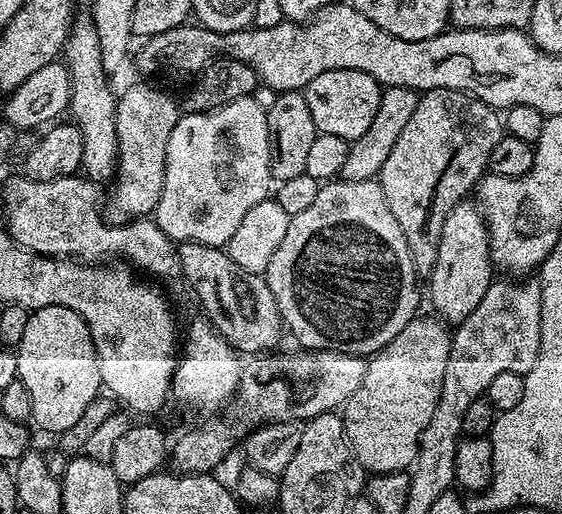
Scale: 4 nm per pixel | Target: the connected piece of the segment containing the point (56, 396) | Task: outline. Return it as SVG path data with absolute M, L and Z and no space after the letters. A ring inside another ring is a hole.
M45 306L33 311L16 353L18 381L28 388L28 396L32 396L30 422L51 436L72 428L84 416L84 408L99 398L103 385L96 348L88 324L72 308Z

